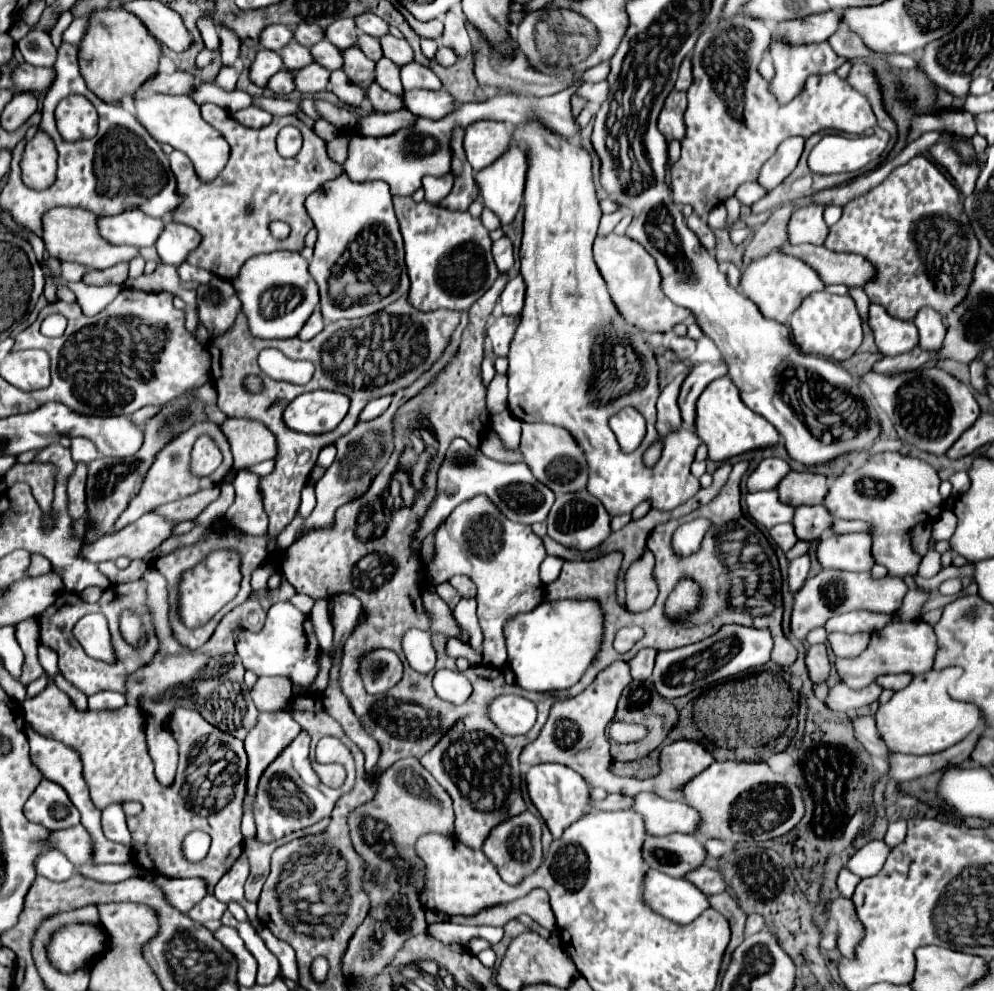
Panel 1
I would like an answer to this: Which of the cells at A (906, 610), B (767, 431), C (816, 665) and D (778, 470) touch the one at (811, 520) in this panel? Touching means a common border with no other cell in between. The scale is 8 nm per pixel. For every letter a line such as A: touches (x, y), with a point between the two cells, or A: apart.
A: apart
B: apart
C: apart
D: apart

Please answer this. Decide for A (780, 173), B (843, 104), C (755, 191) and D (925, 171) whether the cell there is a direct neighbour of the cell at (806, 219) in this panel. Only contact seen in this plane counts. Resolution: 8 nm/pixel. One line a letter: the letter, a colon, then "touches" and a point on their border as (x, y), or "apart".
A: apart
B: apart
C: apart
D: touches (826, 236)

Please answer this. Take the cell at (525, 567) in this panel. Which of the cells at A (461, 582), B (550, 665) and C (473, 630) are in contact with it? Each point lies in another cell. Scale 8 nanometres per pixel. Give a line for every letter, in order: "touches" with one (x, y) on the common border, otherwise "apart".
A: touches (469, 579)
B: touches (507, 622)
C: touches (479, 624)

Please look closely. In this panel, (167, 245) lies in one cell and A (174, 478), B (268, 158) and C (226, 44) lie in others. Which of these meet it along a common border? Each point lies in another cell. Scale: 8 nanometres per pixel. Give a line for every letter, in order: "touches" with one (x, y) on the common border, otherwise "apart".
A: apart
B: touches (193, 229)
C: apart

